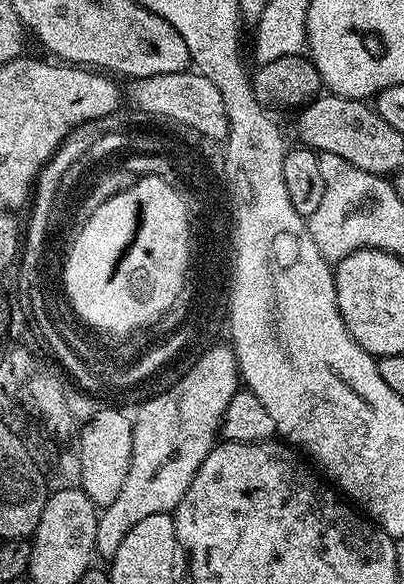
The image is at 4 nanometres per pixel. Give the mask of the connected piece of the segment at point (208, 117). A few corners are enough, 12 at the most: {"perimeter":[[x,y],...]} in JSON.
{"perimeter":[[198,72],[129,81],[138,108],[227,139],[224,97]]}

